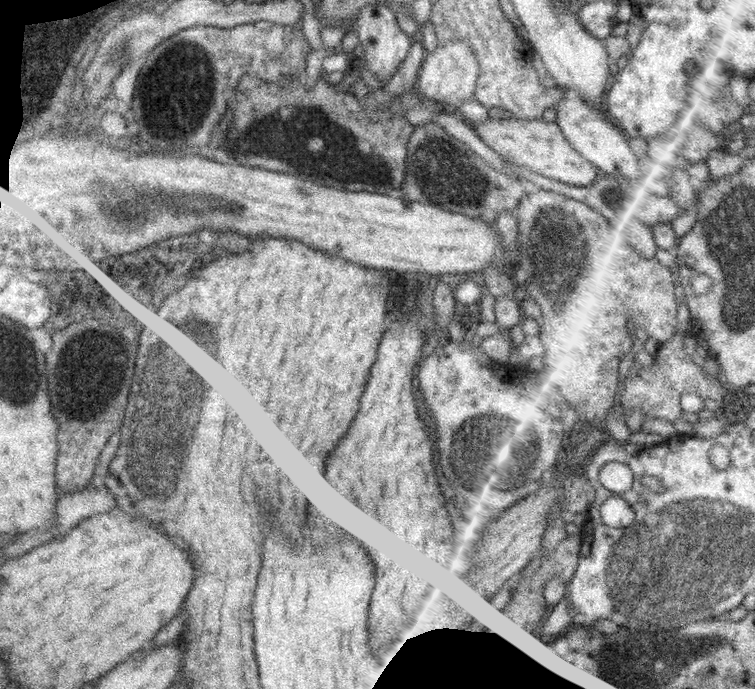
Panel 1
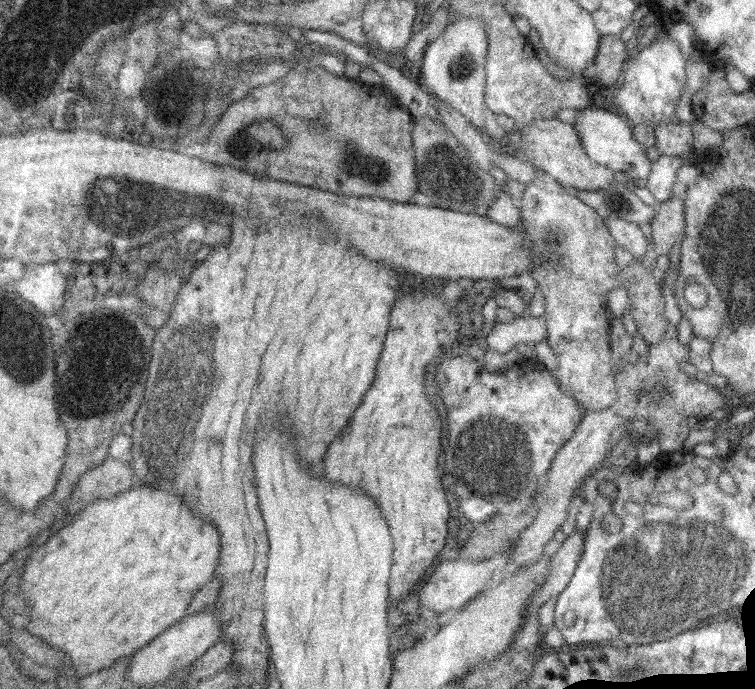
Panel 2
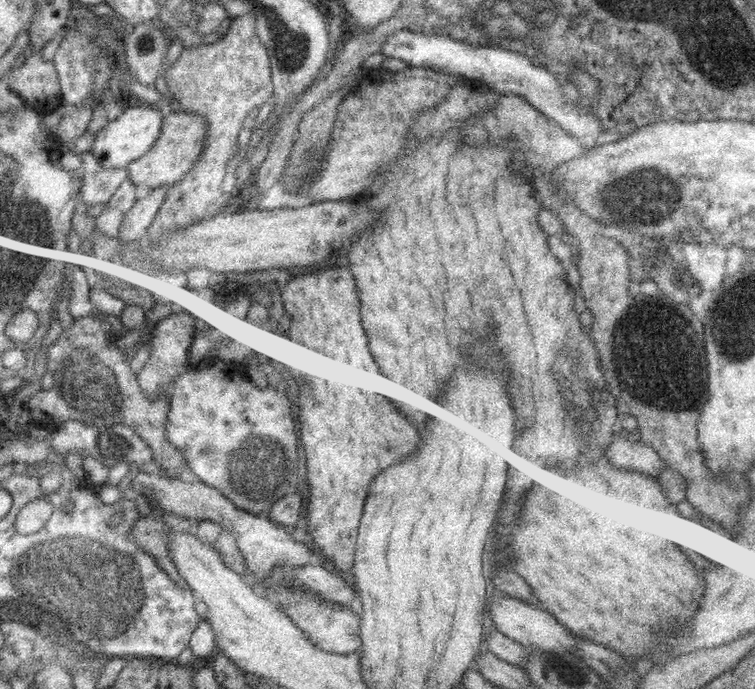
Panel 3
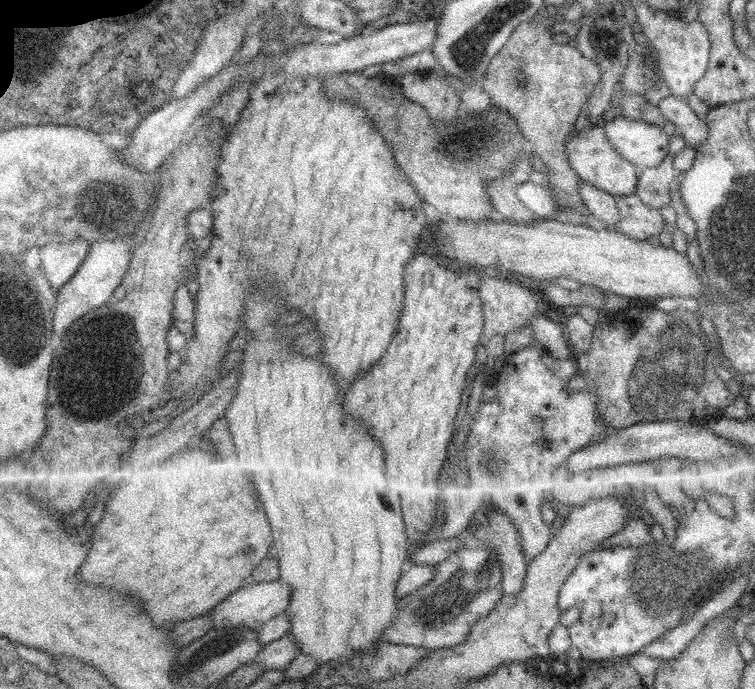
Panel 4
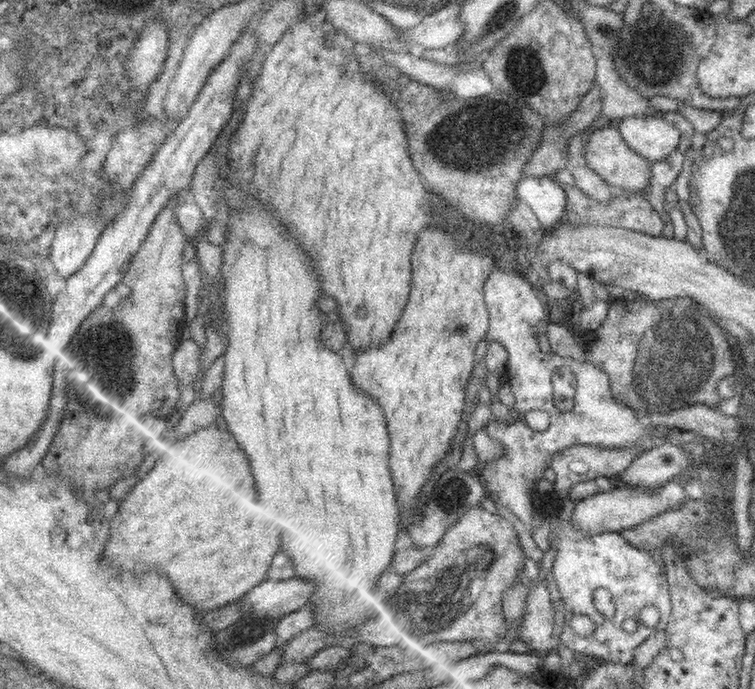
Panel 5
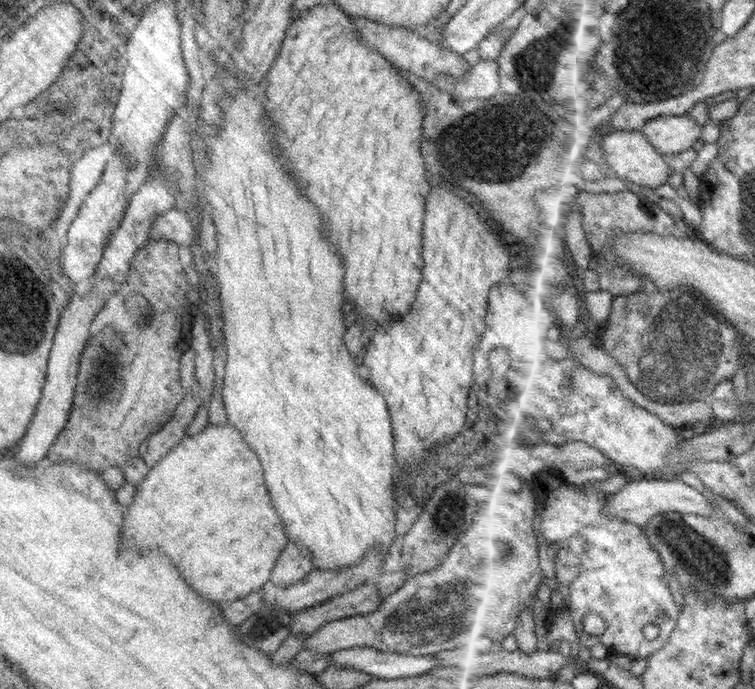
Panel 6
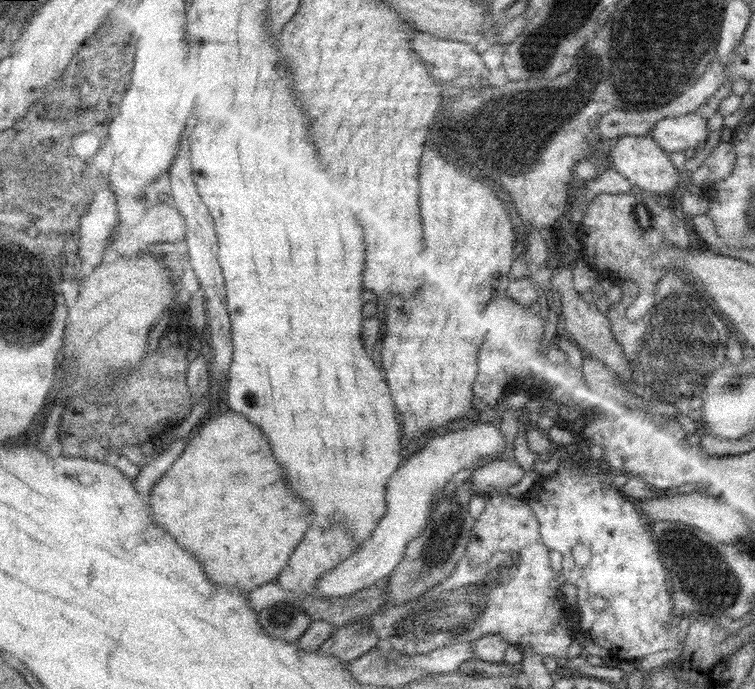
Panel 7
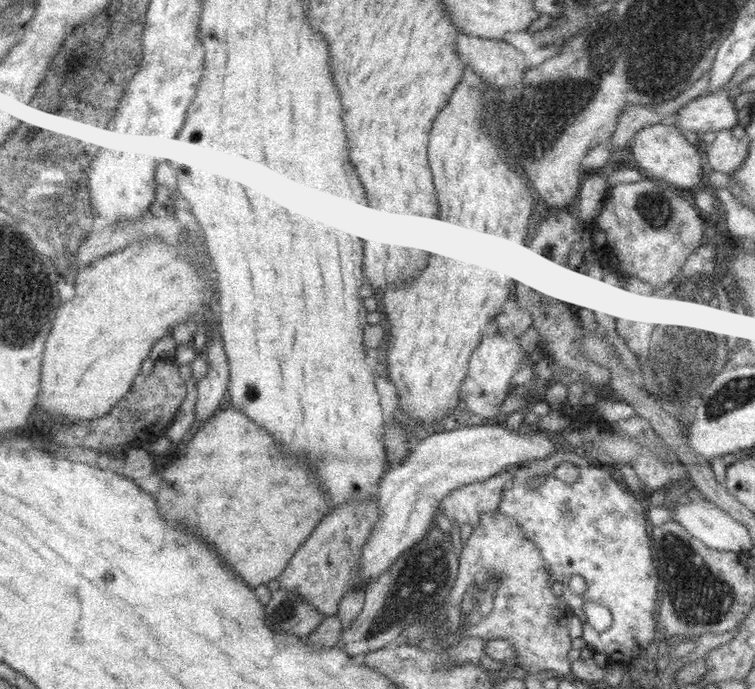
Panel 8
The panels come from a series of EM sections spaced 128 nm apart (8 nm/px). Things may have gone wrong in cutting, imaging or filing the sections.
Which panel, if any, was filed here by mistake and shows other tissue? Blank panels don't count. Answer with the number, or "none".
none

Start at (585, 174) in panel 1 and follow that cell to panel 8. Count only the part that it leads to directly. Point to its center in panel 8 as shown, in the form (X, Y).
(660, 149)

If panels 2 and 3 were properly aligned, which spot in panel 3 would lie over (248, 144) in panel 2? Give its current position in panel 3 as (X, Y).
(508, 138)

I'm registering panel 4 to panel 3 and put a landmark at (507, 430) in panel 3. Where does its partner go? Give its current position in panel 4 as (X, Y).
(245, 434)

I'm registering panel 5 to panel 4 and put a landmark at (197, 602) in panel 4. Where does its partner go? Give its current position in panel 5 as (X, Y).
(196, 605)

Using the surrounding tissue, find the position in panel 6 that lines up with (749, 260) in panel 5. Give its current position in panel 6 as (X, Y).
(753, 258)

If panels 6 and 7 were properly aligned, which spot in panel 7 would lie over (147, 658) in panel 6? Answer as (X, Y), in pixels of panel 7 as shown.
(153, 657)

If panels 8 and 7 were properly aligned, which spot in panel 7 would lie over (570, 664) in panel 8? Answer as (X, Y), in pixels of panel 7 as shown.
(578, 657)

